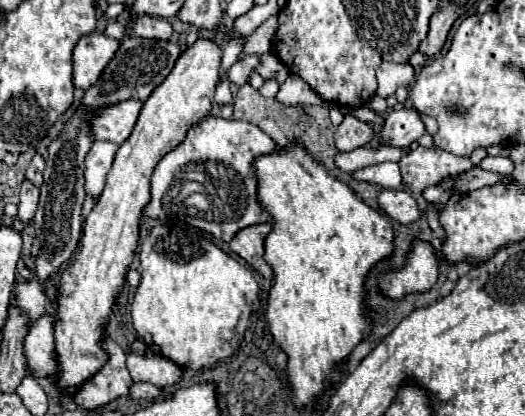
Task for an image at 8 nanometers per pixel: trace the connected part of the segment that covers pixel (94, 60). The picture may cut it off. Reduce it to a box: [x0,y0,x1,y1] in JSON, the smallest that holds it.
[74,31,120,89]

